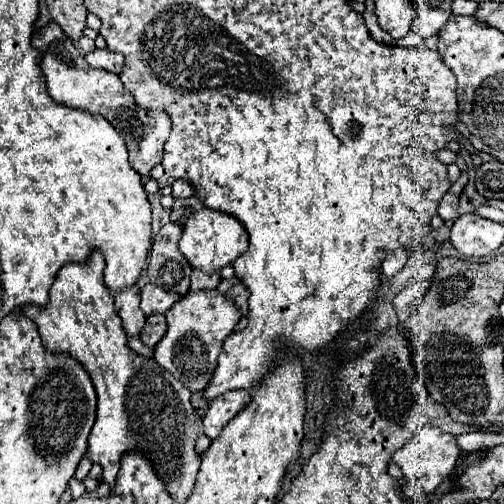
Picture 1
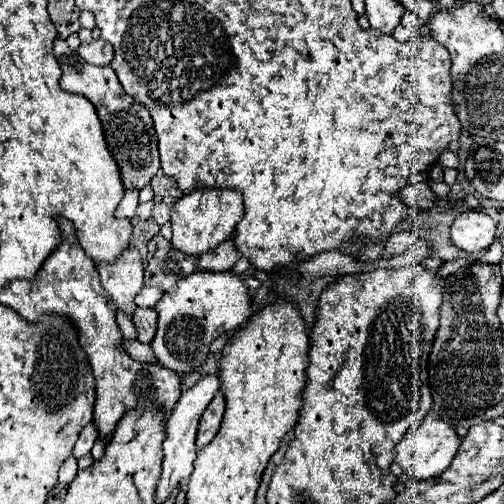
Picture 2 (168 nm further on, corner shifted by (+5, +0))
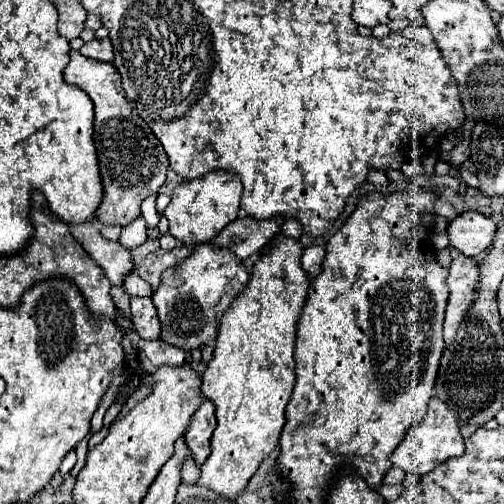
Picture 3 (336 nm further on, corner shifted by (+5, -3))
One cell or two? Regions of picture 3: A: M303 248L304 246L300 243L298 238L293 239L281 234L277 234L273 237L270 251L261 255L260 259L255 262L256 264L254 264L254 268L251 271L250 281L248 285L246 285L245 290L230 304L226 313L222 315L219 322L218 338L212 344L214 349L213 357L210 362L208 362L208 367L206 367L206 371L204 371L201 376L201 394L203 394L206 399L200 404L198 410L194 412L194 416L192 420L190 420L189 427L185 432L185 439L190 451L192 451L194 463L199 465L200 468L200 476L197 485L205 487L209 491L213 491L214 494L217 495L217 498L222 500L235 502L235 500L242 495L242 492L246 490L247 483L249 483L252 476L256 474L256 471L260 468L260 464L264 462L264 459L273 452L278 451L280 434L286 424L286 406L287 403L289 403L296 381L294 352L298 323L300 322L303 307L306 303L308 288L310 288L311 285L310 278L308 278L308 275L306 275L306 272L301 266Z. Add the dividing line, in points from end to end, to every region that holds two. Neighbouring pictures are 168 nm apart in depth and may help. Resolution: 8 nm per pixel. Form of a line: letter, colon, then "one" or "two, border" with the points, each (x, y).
A: two, border (206, 398), (215, 407), (216, 425), (210, 437), (210, 452), (199, 465)

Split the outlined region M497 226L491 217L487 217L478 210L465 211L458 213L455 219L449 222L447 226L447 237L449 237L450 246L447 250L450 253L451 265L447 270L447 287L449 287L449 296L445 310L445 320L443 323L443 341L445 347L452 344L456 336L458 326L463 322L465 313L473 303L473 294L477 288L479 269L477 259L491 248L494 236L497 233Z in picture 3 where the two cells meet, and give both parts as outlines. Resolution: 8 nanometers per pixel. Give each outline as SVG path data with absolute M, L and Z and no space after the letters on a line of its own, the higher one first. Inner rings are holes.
M478 210L458 213L447 226L447 237L451 247L463 255L478 259L491 248L497 226L491 217Z
M448 246L451 265L447 270L449 296L443 323L443 341L445 347L452 344L458 326L463 322L465 313L473 303L473 294L477 288L479 269L477 259L463 255L455 247Z

